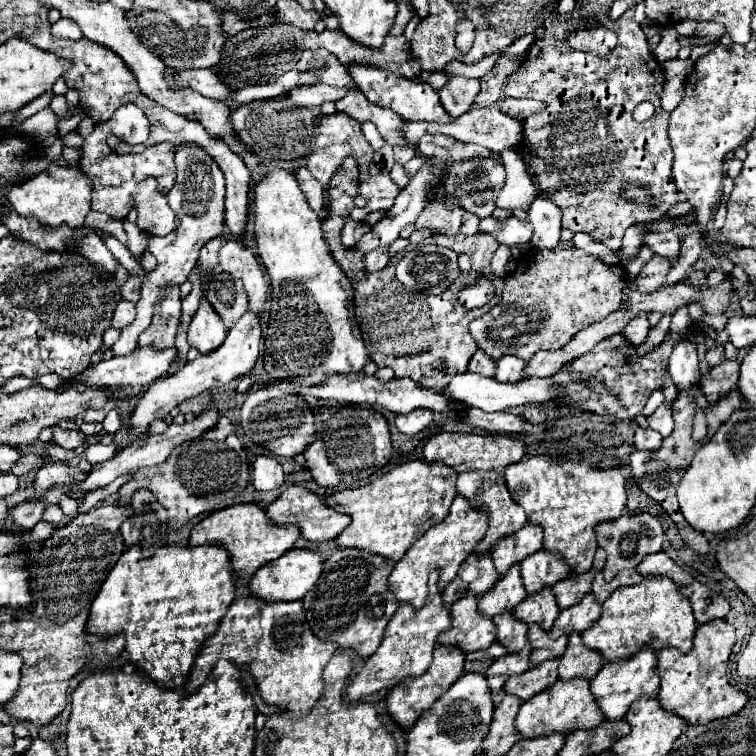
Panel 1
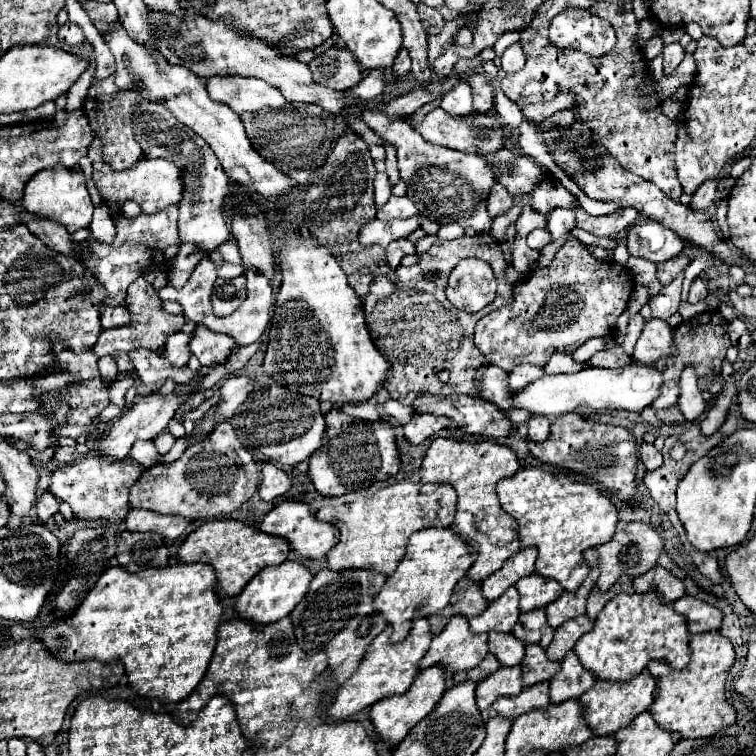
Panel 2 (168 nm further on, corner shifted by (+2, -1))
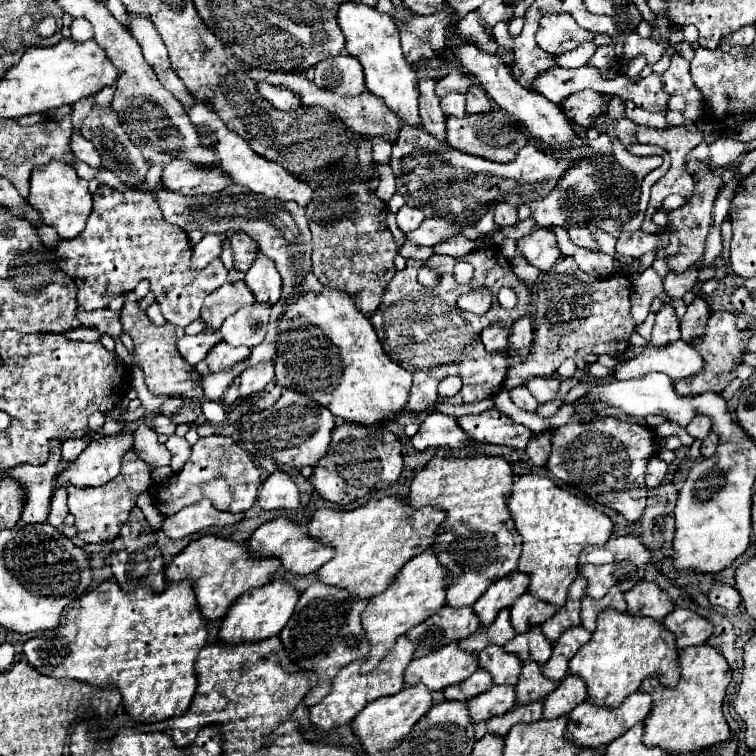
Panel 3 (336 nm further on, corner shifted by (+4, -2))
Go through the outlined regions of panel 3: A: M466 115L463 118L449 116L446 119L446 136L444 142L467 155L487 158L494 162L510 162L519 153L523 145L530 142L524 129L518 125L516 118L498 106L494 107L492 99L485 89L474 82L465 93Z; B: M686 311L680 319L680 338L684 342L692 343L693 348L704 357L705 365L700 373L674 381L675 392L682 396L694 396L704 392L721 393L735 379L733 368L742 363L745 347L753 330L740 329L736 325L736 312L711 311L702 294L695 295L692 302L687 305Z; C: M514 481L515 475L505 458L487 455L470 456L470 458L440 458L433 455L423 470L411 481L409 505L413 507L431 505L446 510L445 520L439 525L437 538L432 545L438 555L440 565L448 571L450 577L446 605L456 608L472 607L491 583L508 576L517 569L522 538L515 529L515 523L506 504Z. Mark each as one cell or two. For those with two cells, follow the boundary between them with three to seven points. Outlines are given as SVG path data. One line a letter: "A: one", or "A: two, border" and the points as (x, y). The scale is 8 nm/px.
A: two, border (493, 108), (486, 112), (468, 113), (466, 115)
B: two, border (710, 310), (702, 333), (692, 342)
C: one

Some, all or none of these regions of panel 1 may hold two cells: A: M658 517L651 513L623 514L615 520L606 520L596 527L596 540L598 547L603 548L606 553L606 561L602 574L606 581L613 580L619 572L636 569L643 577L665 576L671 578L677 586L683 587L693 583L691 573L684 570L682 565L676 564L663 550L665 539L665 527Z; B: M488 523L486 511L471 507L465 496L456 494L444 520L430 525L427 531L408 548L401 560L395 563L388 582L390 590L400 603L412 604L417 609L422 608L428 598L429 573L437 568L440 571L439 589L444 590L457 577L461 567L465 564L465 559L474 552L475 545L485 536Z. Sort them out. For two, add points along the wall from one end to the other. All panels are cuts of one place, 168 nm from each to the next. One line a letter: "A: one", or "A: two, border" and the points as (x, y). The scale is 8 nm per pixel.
A: two, border (662, 550), (648, 554), (636, 568)
B: one

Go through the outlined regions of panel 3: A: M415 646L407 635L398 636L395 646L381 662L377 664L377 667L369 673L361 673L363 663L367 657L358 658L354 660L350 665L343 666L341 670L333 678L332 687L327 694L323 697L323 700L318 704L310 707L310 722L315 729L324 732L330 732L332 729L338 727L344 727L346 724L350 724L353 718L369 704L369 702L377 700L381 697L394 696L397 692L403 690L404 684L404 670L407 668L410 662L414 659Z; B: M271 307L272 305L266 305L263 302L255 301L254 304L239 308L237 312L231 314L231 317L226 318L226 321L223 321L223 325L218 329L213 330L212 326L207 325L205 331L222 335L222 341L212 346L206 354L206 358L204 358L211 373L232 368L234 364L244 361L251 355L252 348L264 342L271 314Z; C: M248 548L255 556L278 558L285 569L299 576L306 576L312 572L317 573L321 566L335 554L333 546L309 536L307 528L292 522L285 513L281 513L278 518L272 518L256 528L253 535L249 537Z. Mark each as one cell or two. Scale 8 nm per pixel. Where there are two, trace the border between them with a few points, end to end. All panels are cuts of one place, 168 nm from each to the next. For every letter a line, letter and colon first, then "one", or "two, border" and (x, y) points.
A: one
B: two, border (222, 341), (224, 340), (233, 346), (246, 345), (250, 349)
C: one

